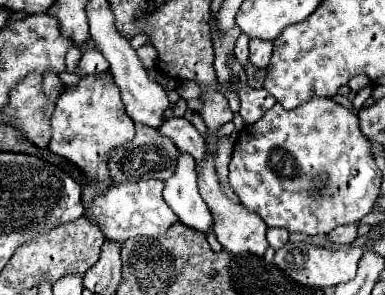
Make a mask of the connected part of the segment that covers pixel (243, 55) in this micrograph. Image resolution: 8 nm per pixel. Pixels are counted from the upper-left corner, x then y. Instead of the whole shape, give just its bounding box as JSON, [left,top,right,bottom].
[234,34,250,64]

